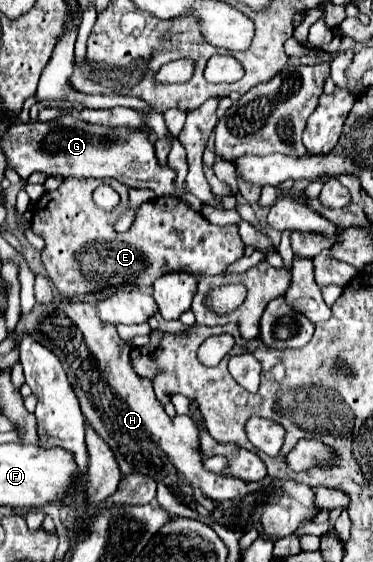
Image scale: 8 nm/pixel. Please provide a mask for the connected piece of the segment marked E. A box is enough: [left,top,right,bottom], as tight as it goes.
[31,178,243,300]

